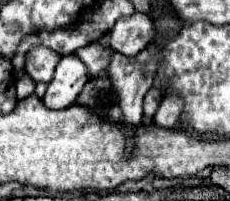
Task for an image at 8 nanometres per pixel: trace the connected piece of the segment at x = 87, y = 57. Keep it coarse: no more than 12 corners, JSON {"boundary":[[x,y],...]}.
{"boundary":[[98,42],[74,52],[90,76],[108,68],[110,52]]}

